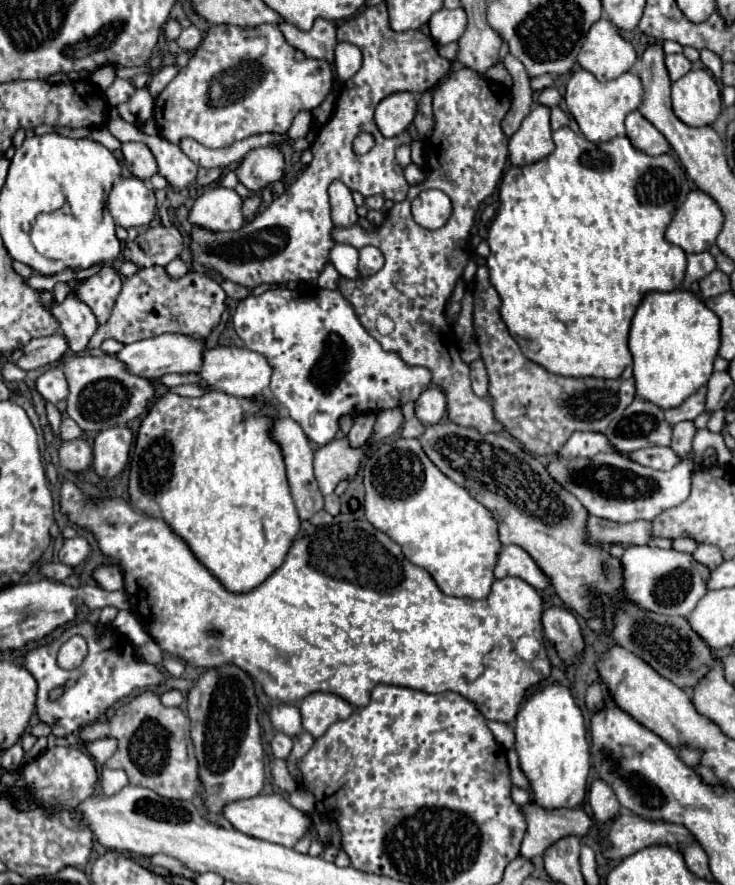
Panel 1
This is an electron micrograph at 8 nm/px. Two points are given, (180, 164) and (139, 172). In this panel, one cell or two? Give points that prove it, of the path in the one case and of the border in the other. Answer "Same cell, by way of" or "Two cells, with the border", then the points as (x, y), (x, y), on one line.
Two cells, with the border (125, 141), (142, 141), (144, 144), (147, 144), (148, 148), (152, 150), (152, 154), (156, 157), (158, 173)

